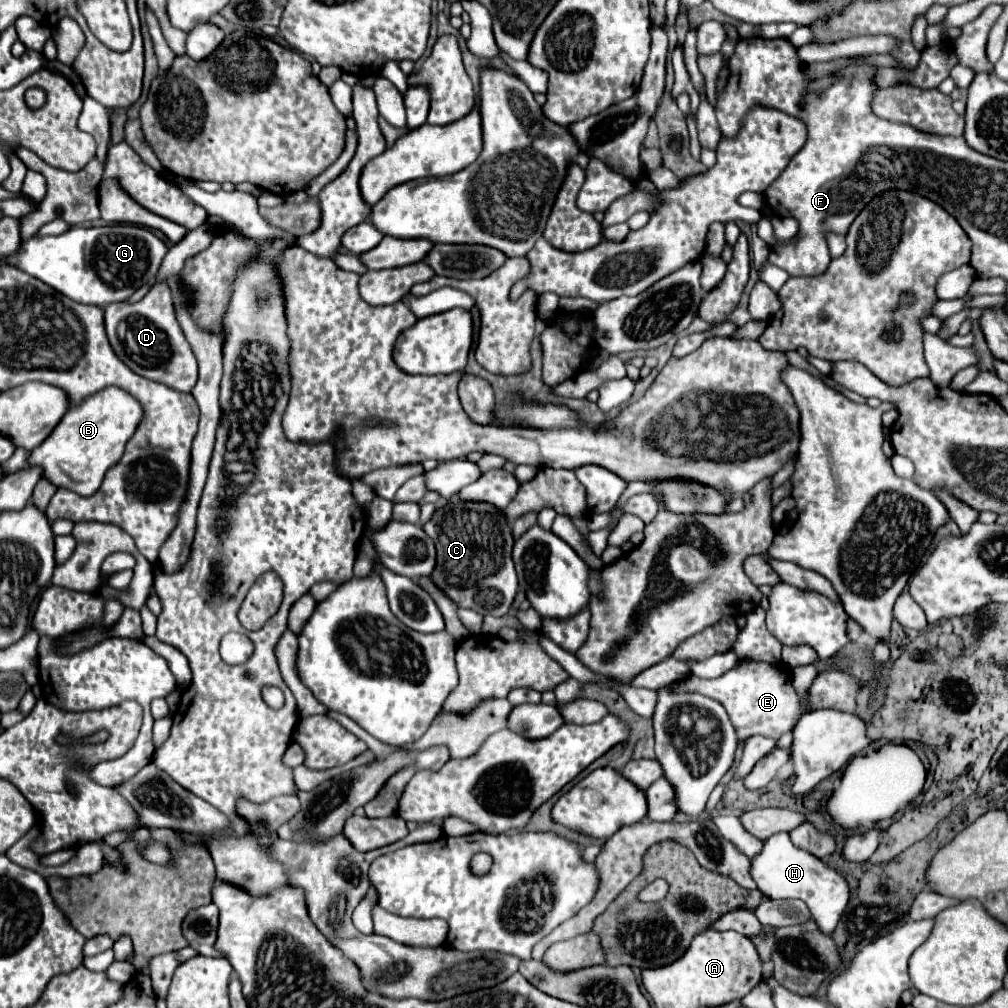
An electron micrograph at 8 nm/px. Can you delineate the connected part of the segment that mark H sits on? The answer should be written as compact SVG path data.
M784 832L774 834L772 838L764 840L762 852L758 852L750 862L750 874L752 874L754 882L760 886L760 892L768 898L804 900L806 906L810 908L812 920L816 922L816 926L820 926L820 930L824 930L824 934L834 932L834 928L840 920L840 914L844 912L844 908L848 904L846 880L838 872L828 868L822 860L812 856L810 852L792 846L790 836Z

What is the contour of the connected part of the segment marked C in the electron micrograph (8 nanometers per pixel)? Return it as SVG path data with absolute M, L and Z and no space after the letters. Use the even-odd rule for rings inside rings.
M452 502L434 512L424 532L436 544L436 570L430 578L456 606L472 608L482 616L502 616L510 610L518 578L510 558L514 538L500 510L484 502Z

